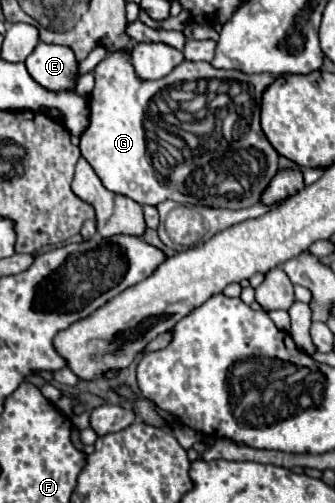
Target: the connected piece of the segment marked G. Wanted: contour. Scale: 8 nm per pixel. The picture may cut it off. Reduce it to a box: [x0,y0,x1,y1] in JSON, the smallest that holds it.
[80,50,278,210]

